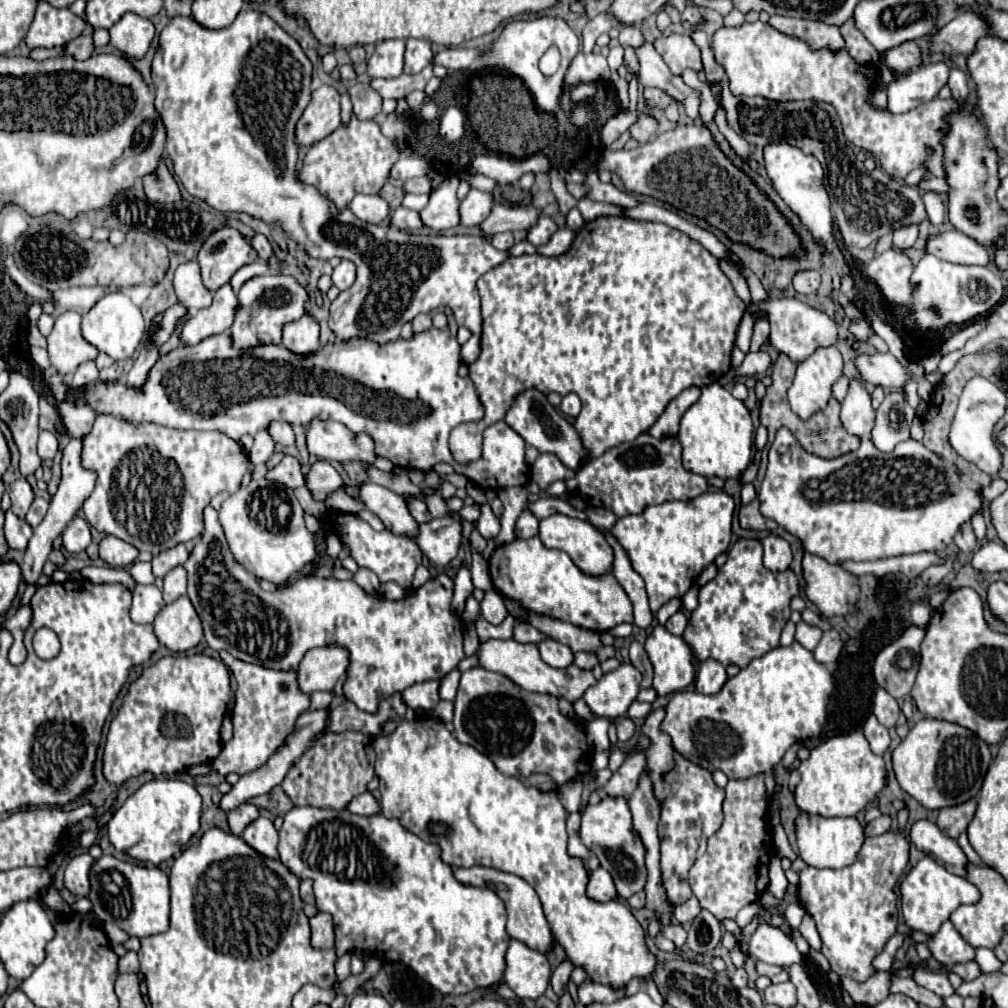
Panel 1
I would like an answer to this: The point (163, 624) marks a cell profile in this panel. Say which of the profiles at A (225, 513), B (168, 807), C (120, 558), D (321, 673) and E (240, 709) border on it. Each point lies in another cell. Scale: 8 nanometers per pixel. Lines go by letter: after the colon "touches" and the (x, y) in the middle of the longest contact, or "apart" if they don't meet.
A: apart
B: apart
C: apart
D: apart
E: apart

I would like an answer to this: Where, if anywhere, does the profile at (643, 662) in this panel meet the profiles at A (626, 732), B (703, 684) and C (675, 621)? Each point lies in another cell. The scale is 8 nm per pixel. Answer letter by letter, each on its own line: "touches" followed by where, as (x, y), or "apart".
A: apart
B: apart
C: apart

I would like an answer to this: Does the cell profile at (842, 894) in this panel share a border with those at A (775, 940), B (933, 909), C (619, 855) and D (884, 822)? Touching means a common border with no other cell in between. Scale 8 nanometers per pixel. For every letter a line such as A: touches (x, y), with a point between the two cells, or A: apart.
A: apart
B: touches (902, 876)
C: apart
D: touches (878, 835)

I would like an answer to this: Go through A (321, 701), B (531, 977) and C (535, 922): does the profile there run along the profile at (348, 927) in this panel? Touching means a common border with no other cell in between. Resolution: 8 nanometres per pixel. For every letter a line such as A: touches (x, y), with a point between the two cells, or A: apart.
A: apart
B: touches (503, 959)
C: touches (490, 889)

